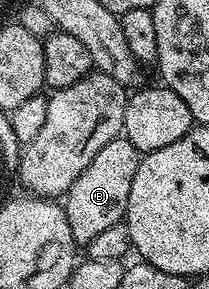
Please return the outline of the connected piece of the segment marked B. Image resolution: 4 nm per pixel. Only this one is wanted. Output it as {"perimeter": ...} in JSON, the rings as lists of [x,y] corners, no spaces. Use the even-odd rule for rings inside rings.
{"perimeter":[[[124,136],[99,148],[95,160],[87,164],[83,176],[76,178],[63,196],[63,209],[67,216],[67,224],[71,227],[74,243],[88,244],[106,228],[123,221],[127,212],[127,196],[131,196],[131,184],[135,180],[135,172],[139,169],[142,157],[141,151]]]}

